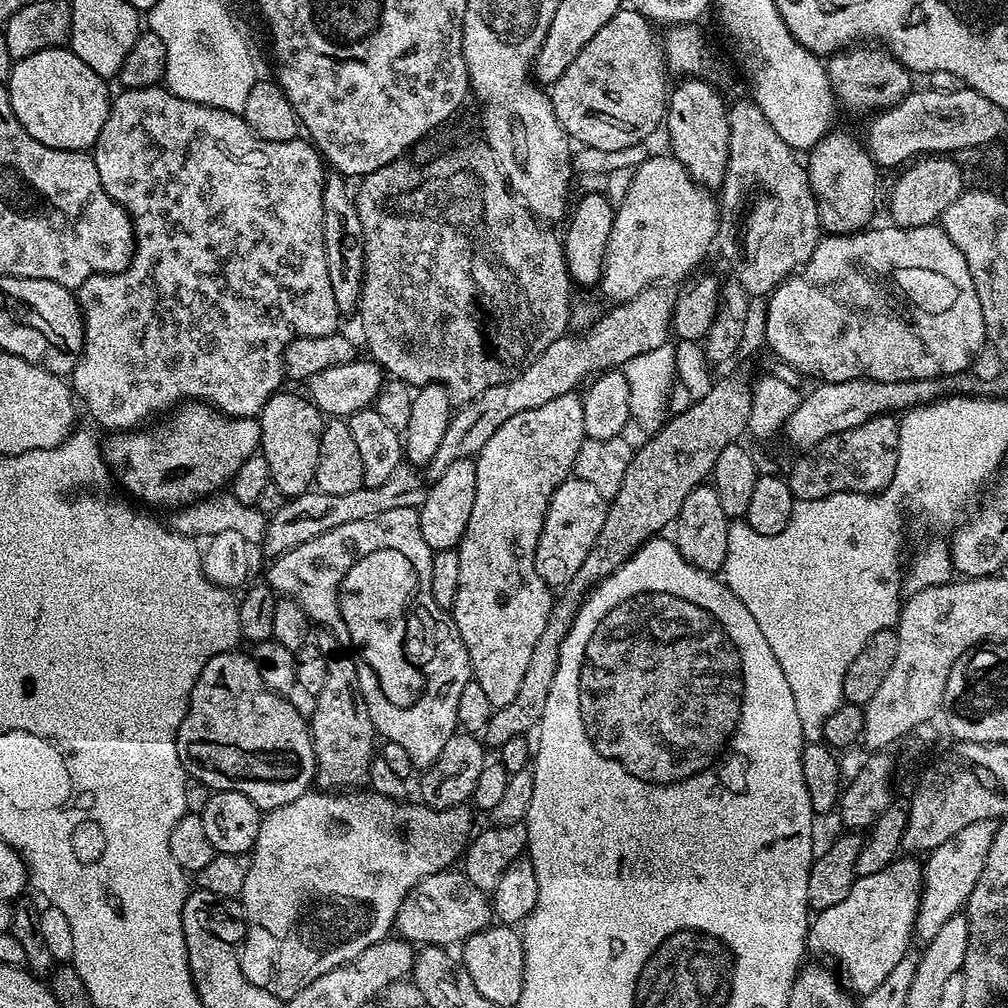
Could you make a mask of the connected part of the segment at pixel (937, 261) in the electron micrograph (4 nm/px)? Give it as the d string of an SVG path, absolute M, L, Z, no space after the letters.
M927 224L926 226L918 226L917 228L898 228L895 226L887 226L888 228L876 228L877 226L869 226L862 232L853 232L851 234L828 234L825 235L818 243L814 254L804 263L803 268L792 273L787 280L776 287L775 290L767 297L768 309L764 312L764 336L768 339L768 344L772 347L771 355L779 360L789 369L797 368L800 372L809 372L810 375L820 375L821 381L829 384L837 384L838 382L846 382L847 380L881 380L882 382L902 382L903 380L933 380L935 376L953 376L959 372L967 372L973 366L972 359L980 352L980 347L985 347L986 337L984 334L984 323L982 322L982 306L978 306L978 294L974 290L974 278L970 278L970 270L966 266L966 258L958 250L958 246L954 246L954 242L950 242L950 238L944 232L943 227L936 224Z

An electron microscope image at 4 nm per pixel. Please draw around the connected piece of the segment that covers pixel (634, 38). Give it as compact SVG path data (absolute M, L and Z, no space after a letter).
M630 6L619 12L578 50L578 58L566 66L566 74L550 86L550 99L554 114L564 132L577 145L594 150L626 150L626 146L645 143L666 120L666 101L670 95L669 73L666 71L664 49L658 36L652 33L653 25Z

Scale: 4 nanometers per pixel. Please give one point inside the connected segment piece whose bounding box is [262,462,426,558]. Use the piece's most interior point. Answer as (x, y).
(314, 513)

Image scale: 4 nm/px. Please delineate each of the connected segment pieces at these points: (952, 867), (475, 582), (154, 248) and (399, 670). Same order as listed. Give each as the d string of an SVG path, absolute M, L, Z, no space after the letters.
M990 820L970 822L958 834L946 838L942 846L927 853L926 863L922 868L924 891L920 893L920 909L916 915L914 936L917 941L927 942L942 930L942 925L950 922L967 905L970 894L982 878L982 870L986 866L986 854L990 854L992 837L995 836L997 825Z
M567 392L562 394L562 398L554 398L554 402L545 402L543 406L534 406L534 410L522 410L522 414L514 414L498 430L494 430L490 442L482 446L482 450L476 455L476 485L474 486L474 510L470 510L470 522L466 522L466 534L462 534L458 545L458 598L454 598L454 606L450 609L452 620L458 628L458 634L468 651L470 666L472 667L472 679L482 686L482 691L490 697L493 709L502 706L510 706L510 701L518 695L518 689L522 686L522 677L526 675L526 665L530 662L530 657L534 655L534 646L538 643L538 638L546 626L546 618L550 618L550 610L554 599L553 589L548 587L536 569L536 547L538 538L542 534L542 526L546 518L546 510L554 490L563 480L572 476L574 458L578 458L578 450L585 440L584 423L582 422L582 410L584 401L579 395Z
M157 86L155 88L126 88L117 91L111 97L108 106L108 117L102 126L102 134L98 134L96 143L91 149L90 155L92 161L98 166L98 178L102 178L102 186L106 194L115 204L121 204L128 212L128 217L132 219L132 229L136 235L136 249L132 255L132 264L126 270L121 272L107 272L86 278L82 286L78 289L78 303L80 305L80 314L84 318L84 349L70 373L70 387L77 397L88 407L88 412L101 424L107 431L112 434L119 434L129 430L136 430L141 427L143 420L148 420L151 416L156 416L159 412L167 413L175 409L181 402L196 401L207 402L214 408L219 408L225 416L251 416L259 417L261 410L266 406L266 402L275 392L281 391L285 383L284 375L284 351L291 340L298 336L328 336L330 333L337 331L336 323L342 319L342 313L336 299L334 298L334 286L330 286L330 270L326 262L326 246L324 245L324 235L322 234L322 190L324 189L324 177L326 175L326 164L319 152L316 151L315 144L304 138L287 140L286 142L266 142L258 138L250 130L250 126L245 122L243 115L238 112L227 112L211 108L198 102L190 102L186 98L178 98L174 93L169 92L167 87Z
M376 548L370 550L370 556L362 560L354 560L336 580L334 588L334 602L336 610L350 628L354 640L358 642L358 658L352 658L353 662L358 662L358 686L362 692L380 692L380 696L400 696L396 694L398 688L408 688L408 680L422 680L422 684L428 684L428 674L424 668L420 670L418 666L412 664L410 656L404 650L404 638L402 638L402 622L408 622L412 616L412 596L426 592L430 588L424 588L422 582L412 582L412 562L410 558L400 552L398 548Z

